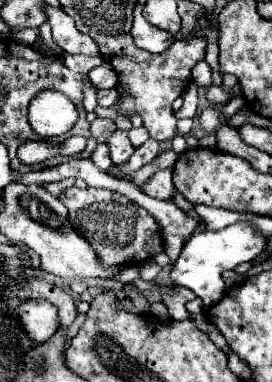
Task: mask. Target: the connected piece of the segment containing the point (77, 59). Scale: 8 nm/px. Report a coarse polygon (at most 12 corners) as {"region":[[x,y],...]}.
{"region":[[66,55],[64,63],[70,69],[88,73],[104,63],[102,57]]}

